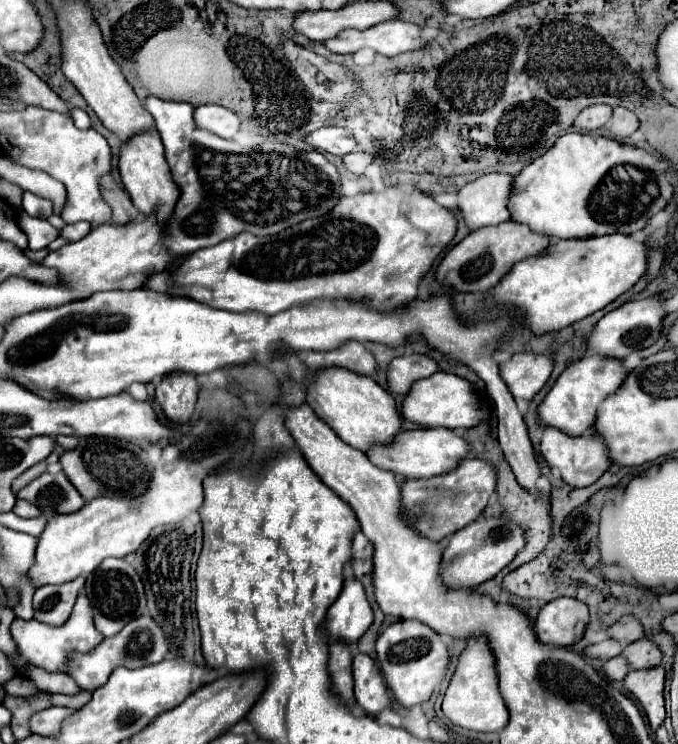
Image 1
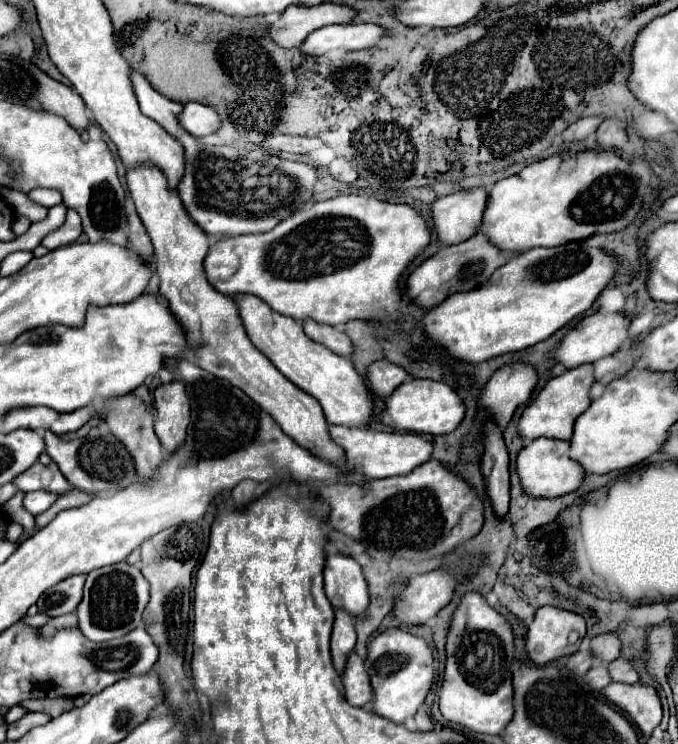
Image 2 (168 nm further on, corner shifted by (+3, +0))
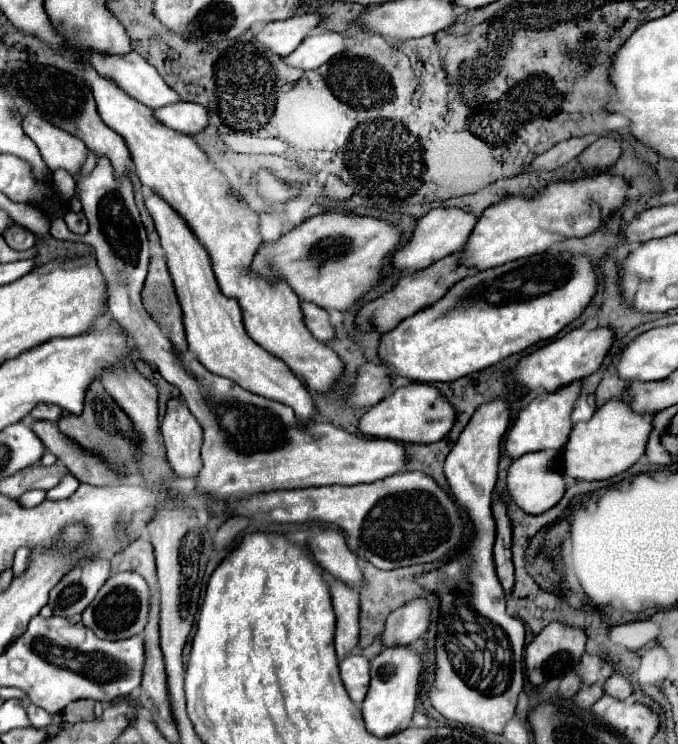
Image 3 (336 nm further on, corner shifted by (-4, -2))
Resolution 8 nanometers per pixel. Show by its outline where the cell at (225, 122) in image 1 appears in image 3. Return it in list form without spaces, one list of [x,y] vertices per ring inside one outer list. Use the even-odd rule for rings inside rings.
[[[172,103],[156,109],[154,117],[160,119],[164,125],[186,135],[196,135],[204,131],[210,123],[208,109],[198,103]]]

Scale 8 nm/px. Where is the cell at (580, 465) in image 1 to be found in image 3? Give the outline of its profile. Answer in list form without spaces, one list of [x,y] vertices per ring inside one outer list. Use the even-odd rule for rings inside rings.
[[[536,451],[536,453],[526,453],[512,461],[512,465],[508,469],[506,485],[508,485],[512,499],[518,503],[518,507],[522,511],[526,511],[530,515],[540,515],[562,499],[562,495],[568,487],[568,479],[562,475],[562,471],[558,471],[558,467],[556,467],[554,459],[548,455],[548,451]]]

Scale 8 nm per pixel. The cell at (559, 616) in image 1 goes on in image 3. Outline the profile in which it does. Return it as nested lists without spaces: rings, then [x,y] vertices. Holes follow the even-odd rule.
[[[552,621],[526,647],[526,659],[524,661],[526,661],[528,679],[534,685],[540,685],[540,683],[548,681],[548,679],[566,675],[568,671],[572,671],[578,665],[578,659],[582,659],[584,647],[586,647],[586,633],[584,633],[584,629],[570,627],[570,625],[564,625],[560,621]]]

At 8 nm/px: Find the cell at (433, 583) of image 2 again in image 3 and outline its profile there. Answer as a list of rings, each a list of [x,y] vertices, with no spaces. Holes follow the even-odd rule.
[[[416,597],[404,603],[388,617],[386,629],[382,633],[382,645],[394,647],[414,643],[428,631],[430,619],[432,619],[432,605],[428,599]]]

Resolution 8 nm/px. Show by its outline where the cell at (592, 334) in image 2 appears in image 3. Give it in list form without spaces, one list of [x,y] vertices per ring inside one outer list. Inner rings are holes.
[[[598,327],[598,329],[574,329],[566,333],[564,337],[544,345],[542,349],[534,351],[532,355],[524,357],[512,373],[514,383],[520,389],[534,391],[534,389],[546,389],[546,391],[556,391],[576,379],[584,379],[592,373],[596,373],[608,355],[610,347],[614,343],[614,329],[610,327]]]

